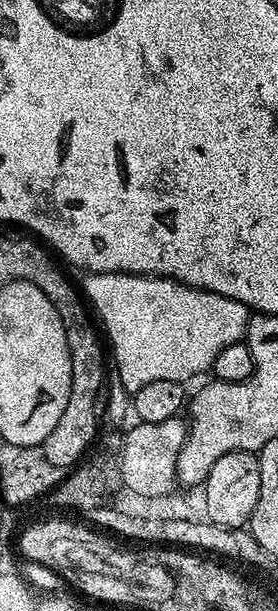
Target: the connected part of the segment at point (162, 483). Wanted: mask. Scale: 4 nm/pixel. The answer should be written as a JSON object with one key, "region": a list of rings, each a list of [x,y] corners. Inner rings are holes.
{"region":[[[177,417],[170,421],[157,423],[137,422],[124,436],[124,448],[121,453],[121,477],[123,486],[134,494],[146,494],[158,501],[163,495],[171,493],[178,487],[176,466],[178,453],[182,453],[182,445],[188,436],[189,424]]]}

